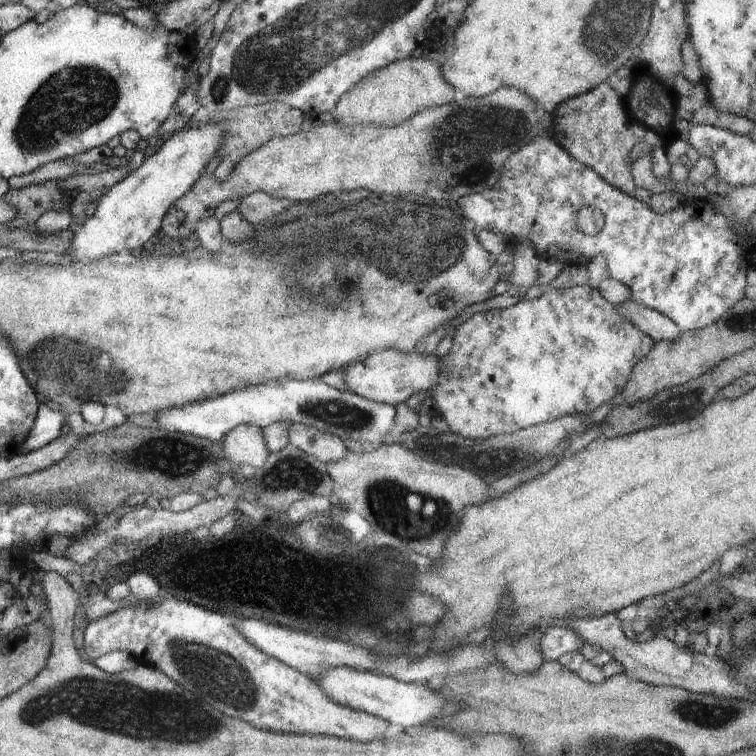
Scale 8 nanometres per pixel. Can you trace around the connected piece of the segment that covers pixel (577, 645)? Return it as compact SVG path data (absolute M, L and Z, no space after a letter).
M555 627L548 629L541 638L540 652L545 661L557 661L564 654L580 650L583 644L572 628Z

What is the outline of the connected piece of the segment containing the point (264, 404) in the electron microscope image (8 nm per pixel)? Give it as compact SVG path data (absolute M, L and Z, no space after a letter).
M282 379L271 384L252 385L225 393L220 398L190 402L180 407L171 407L153 415L138 414L130 421L147 429L178 430L188 436L198 436L210 442L222 441L222 438L240 426L254 424L263 429L278 422L291 421L312 426L322 432L330 432L340 440L358 440L361 444L383 445L386 434L394 426L396 407L368 400L351 392L340 392L318 379L299 381Z

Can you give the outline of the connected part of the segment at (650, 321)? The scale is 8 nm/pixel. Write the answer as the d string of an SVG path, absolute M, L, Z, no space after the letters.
M630 300L628 304L620 304L618 308L626 322L630 322L632 326L639 328L655 341L676 340L676 336L682 332L679 326L667 316L646 306L640 306L634 300Z

